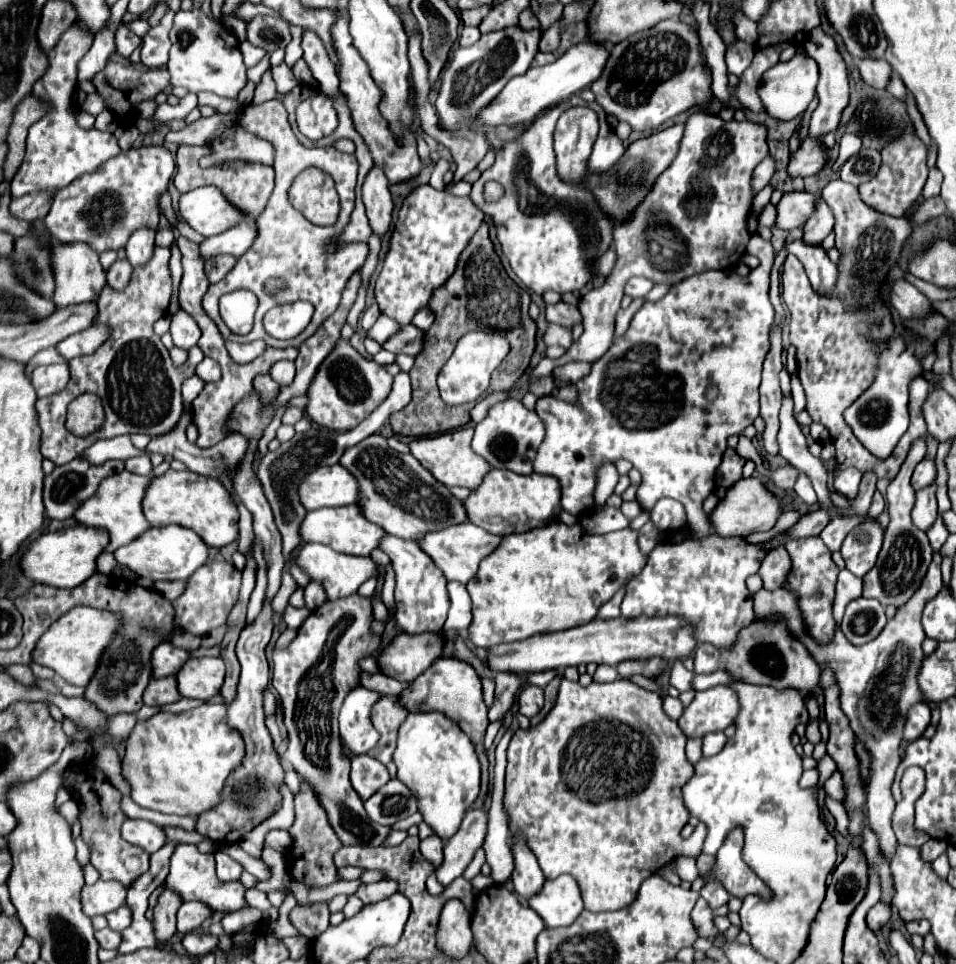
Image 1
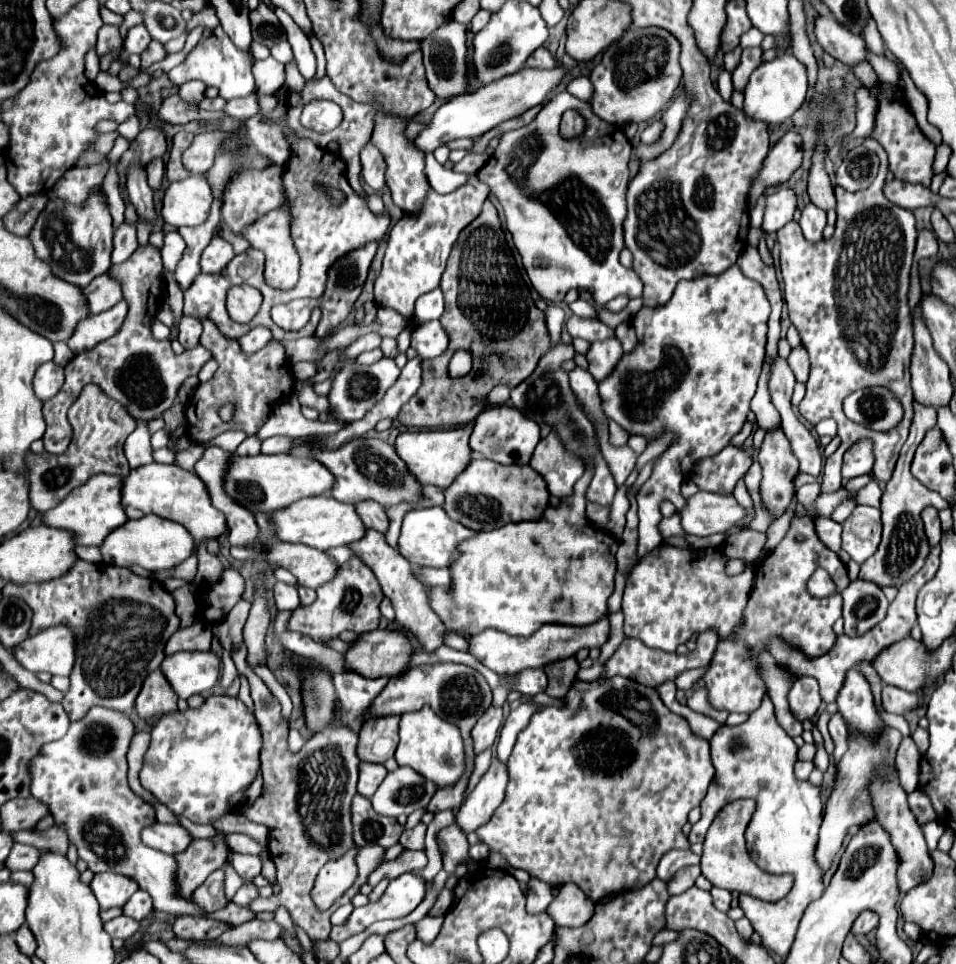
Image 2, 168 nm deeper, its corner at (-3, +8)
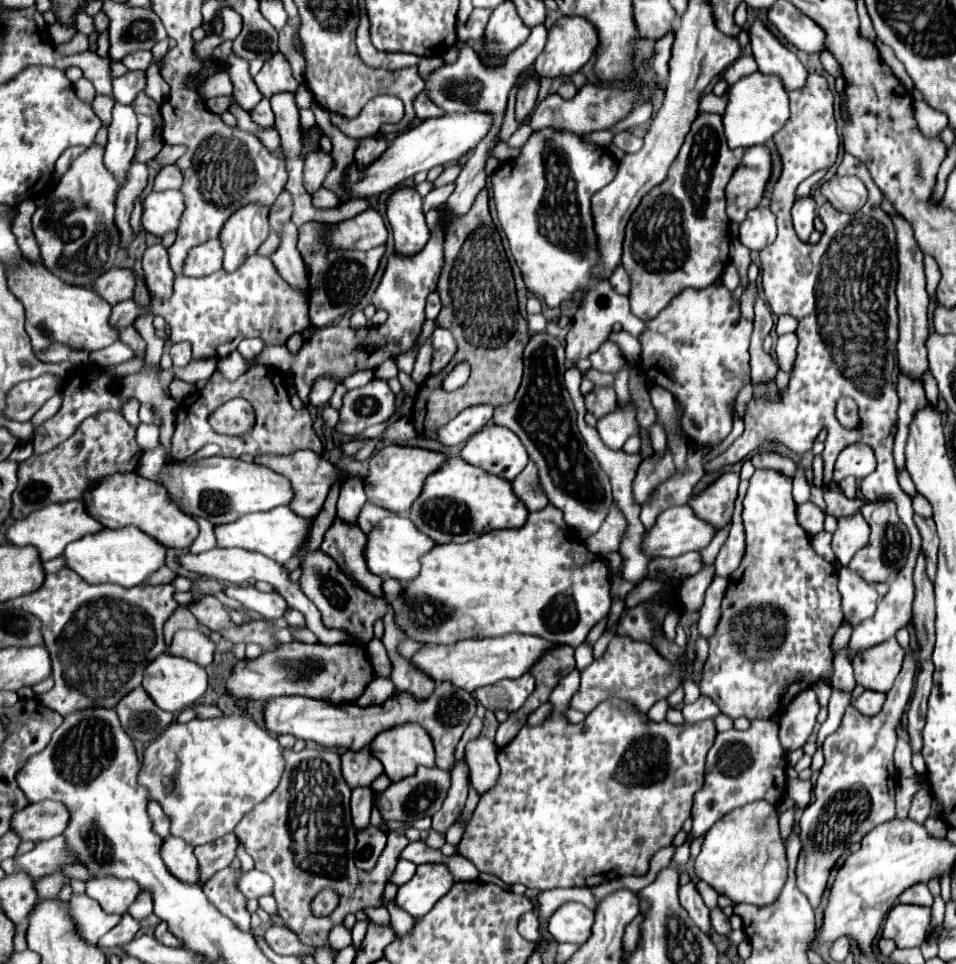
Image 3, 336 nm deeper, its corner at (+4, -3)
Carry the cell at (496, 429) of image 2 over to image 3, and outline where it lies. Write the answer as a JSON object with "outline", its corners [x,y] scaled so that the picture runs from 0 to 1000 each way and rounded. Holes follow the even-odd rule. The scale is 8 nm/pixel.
{"outline":[[[510,438],[494,450],[481,471],[490,481],[502,483],[513,492],[538,498],[552,481],[552,469],[546,456],[531,444]]]}

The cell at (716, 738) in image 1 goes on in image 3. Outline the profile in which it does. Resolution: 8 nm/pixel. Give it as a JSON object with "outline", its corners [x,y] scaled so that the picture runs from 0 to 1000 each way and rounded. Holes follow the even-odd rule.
{"outline":[[[732,722],[728,728],[715,730],[713,741],[715,741],[715,747],[720,751],[728,751],[734,747],[747,747],[753,741],[753,737],[745,726],[741,726],[738,722]]]}

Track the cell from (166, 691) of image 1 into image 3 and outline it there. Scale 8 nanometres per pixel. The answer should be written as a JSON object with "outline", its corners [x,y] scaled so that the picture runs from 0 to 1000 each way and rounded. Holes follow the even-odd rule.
{"outline":[[[149,712],[138,716],[134,722],[130,722],[121,732],[121,737],[130,759],[138,768],[151,772],[163,768],[182,747],[182,741],[165,734]]]}

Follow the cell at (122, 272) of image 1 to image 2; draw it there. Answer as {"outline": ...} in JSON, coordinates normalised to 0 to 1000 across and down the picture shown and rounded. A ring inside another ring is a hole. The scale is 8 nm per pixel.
{"outline":[[[129,229],[122,240],[120,240],[120,248],[118,248],[120,256],[118,256],[118,273],[129,273],[133,271],[141,258],[145,256],[143,254],[143,244],[141,244],[141,231],[133,231]]]}

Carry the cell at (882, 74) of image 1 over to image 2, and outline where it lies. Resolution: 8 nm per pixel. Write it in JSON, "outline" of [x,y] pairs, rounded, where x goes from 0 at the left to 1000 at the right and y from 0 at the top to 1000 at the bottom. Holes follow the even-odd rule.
{"outline":[[[857,16],[853,20],[853,40],[869,59],[882,63],[884,67],[905,63],[907,47],[903,38],[890,34],[869,18]]]}

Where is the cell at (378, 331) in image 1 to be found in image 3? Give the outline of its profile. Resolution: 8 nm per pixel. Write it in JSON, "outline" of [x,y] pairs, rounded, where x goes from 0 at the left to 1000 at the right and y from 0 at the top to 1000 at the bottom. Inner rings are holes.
{"outline":[[[243,365],[243,367],[238,367],[236,371],[228,373],[228,380],[230,380],[232,388],[238,388],[238,392],[245,392],[245,390],[253,388],[255,384],[259,384],[262,376],[264,376],[264,373],[257,373],[257,371],[251,369],[249,365]]]}

